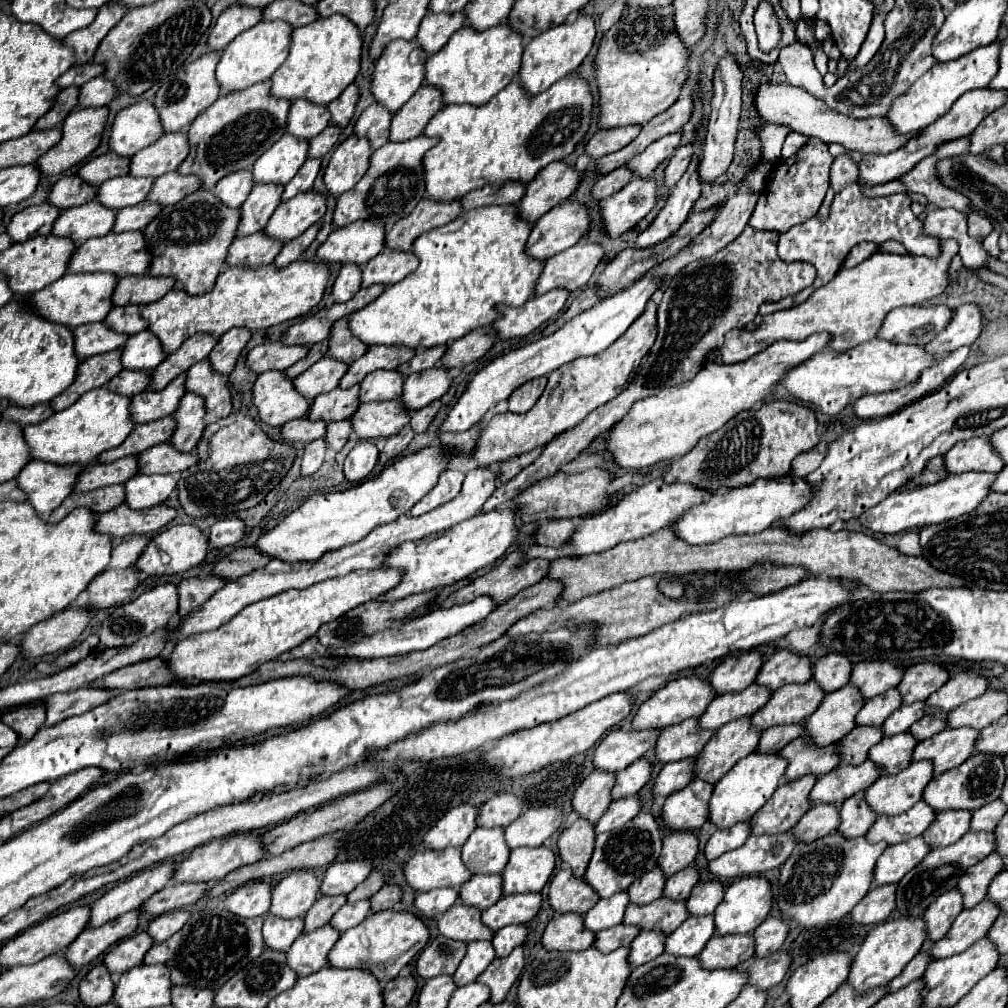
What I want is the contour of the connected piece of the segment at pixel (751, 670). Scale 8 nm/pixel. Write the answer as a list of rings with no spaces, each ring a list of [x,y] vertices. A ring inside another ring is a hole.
[[[759,650],[727,656],[717,666],[717,670],[709,678],[709,682],[717,694],[739,692],[755,682],[761,666],[763,666],[763,654]]]

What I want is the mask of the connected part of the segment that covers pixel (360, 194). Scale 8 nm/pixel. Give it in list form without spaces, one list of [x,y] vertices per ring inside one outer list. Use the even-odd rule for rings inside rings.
[[[425,134],[405,140],[405,142],[387,142],[371,156],[371,166],[365,176],[357,182],[355,188],[347,190],[337,198],[337,208],[333,214],[335,226],[343,228],[355,220],[373,220],[385,224],[387,230],[397,220],[411,214],[413,206],[425,196],[425,172],[423,172],[423,156],[437,144],[437,138],[429,138]]]

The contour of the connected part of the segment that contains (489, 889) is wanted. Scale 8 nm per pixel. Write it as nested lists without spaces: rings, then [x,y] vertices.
[[[477,874],[477,876],[471,876],[471,880],[461,886],[459,898],[467,906],[485,910],[503,896],[501,890],[503,890],[501,874]]]

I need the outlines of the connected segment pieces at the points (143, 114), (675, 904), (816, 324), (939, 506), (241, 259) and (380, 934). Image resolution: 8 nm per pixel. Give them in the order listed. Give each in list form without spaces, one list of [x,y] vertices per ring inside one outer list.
[[[141,100],[117,114],[111,128],[109,148],[121,156],[133,156],[163,134],[165,130],[157,116],[157,108],[151,102]]]
[[[659,898],[643,906],[629,904],[623,922],[629,922],[631,926],[641,926],[641,930],[661,930],[665,934],[671,934],[689,916],[691,914],[687,910],[685,900]]]
[[[943,240],[939,258],[877,252],[855,268],[841,268],[829,284],[817,288],[801,306],[791,306],[789,310],[779,310],[765,316],[759,328],[753,332],[745,328],[731,330],[725,336],[725,344],[721,346],[721,362],[743,362],[777,340],[805,340],[809,334],[815,332],[829,332],[829,348],[835,352],[847,352],[861,342],[873,340],[877,338],[877,330],[881,328],[881,322],[887,316],[887,312],[891,312],[897,306],[921,304],[939,296],[947,288],[949,262],[957,252],[957,240]]]
[[[959,474],[959,476],[947,476],[931,486],[915,486],[911,490],[903,490],[897,494],[891,494],[885,498],[885,502],[879,502],[877,506],[867,508],[859,522],[879,534],[899,534],[905,530],[919,530],[929,524],[941,524],[951,518],[959,518],[961,514],[967,514],[969,510],[977,508],[981,500],[991,492],[989,482],[995,474]]]
[[[265,232],[235,238],[235,242],[229,248],[227,266],[271,264],[283,246],[285,246],[285,242],[269,238]]]
[[[375,912],[369,914],[359,926],[349,928],[341,934],[337,946],[329,952],[329,964],[335,968],[365,968],[387,964],[387,980],[395,978],[403,966],[407,966],[429,942],[429,928],[413,912]]]

